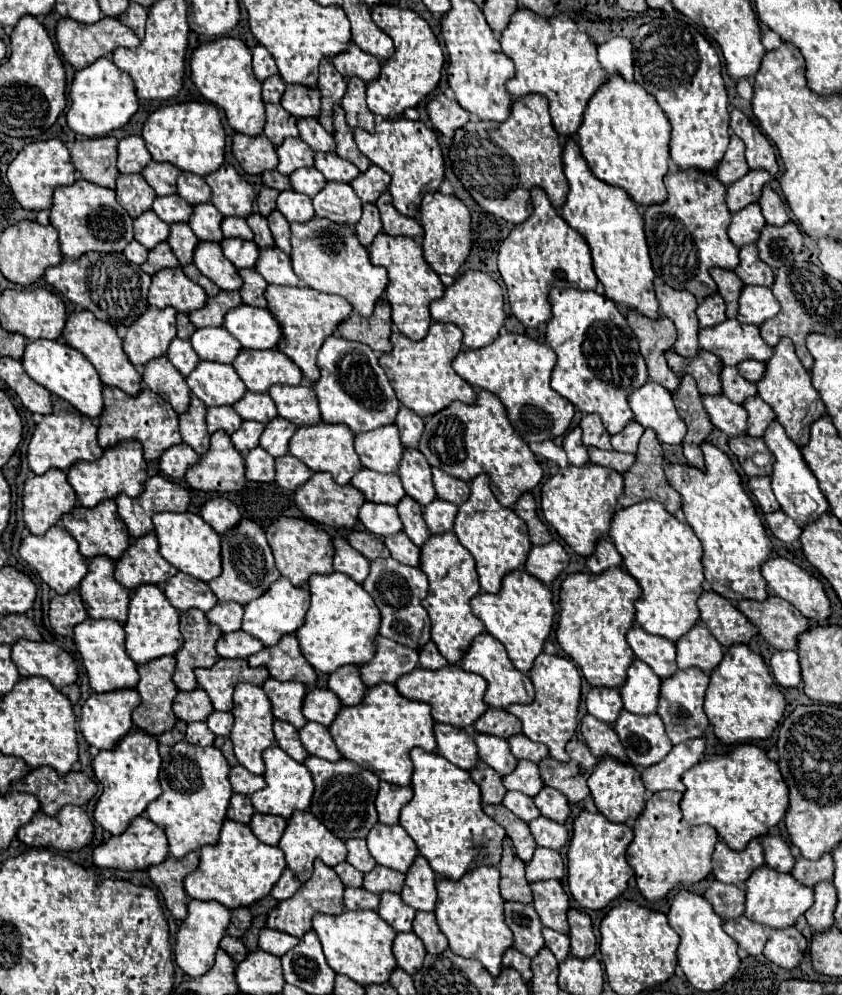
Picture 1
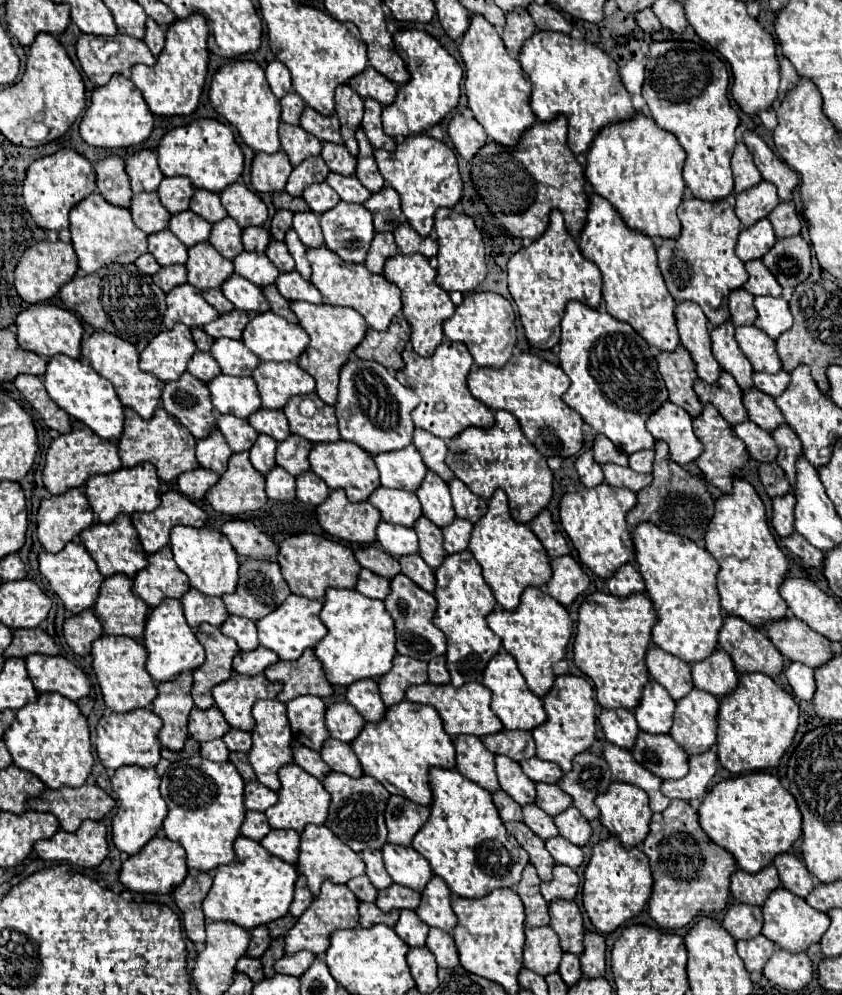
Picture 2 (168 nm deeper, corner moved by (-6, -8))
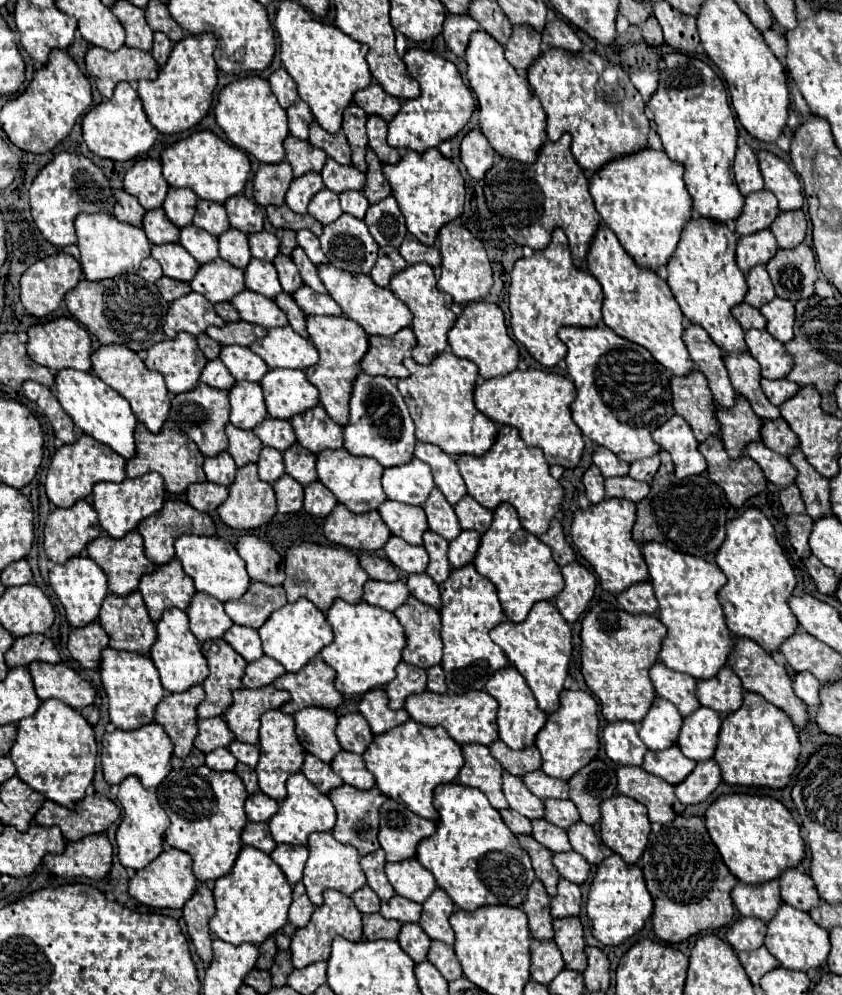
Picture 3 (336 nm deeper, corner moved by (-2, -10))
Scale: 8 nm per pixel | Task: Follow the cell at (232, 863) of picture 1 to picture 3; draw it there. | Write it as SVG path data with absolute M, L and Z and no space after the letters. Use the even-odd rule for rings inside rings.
M242 846L230 874L216 880L214 900L216 914L210 920L210 930L214 936L230 944L260 944L288 922L292 886L270 854L264 854L252 846Z

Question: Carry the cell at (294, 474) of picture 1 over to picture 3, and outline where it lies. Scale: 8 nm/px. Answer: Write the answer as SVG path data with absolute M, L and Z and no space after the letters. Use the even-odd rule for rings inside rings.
M318 480L304 488L304 510L308 514L324 518L332 512L336 502L338 502L336 496L328 488L324 488L324 484L320 484Z

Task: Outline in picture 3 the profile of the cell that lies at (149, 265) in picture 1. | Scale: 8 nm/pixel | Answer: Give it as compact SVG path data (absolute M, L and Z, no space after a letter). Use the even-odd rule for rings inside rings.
M162 276L156 282L156 286L158 286L158 290L160 290L160 294L166 302L172 302L172 300L176 300L176 298L190 292L190 284L180 282L180 280L172 280L172 278L166 278L166 276Z

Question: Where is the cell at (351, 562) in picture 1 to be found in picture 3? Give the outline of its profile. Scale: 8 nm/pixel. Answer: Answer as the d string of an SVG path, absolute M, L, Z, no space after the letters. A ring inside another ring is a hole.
M368 580L364 584L364 602L372 604L372 606L380 606L388 612L394 612L396 606L404 604L408 594L410 592L408 592L404 580L398 580L398 582Z

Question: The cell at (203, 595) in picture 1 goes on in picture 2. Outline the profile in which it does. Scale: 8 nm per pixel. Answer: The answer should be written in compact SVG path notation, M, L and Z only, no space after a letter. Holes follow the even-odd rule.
M190 588L180 602L184 606L184 614L190 628L198 628L202 622L208 622L212 626L222 626L230 616L222 598L206 596L194 588Z

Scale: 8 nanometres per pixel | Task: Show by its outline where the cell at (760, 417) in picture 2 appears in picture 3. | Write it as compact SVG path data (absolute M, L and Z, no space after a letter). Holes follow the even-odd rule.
M760 418L764 424L760 426L760 434L764 444L768 444L768 448L772 448L774 452L780 452L784 456L792 454L792 448L798 444L796 434L788 428L788 424L782 418L776 420L766 420Z

